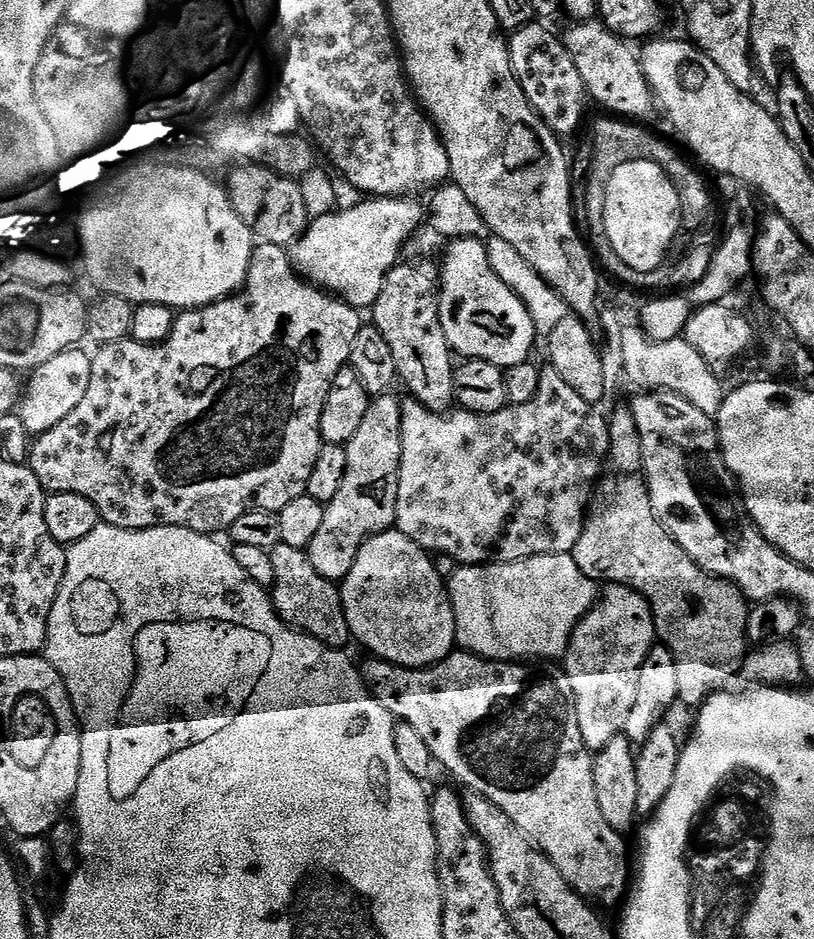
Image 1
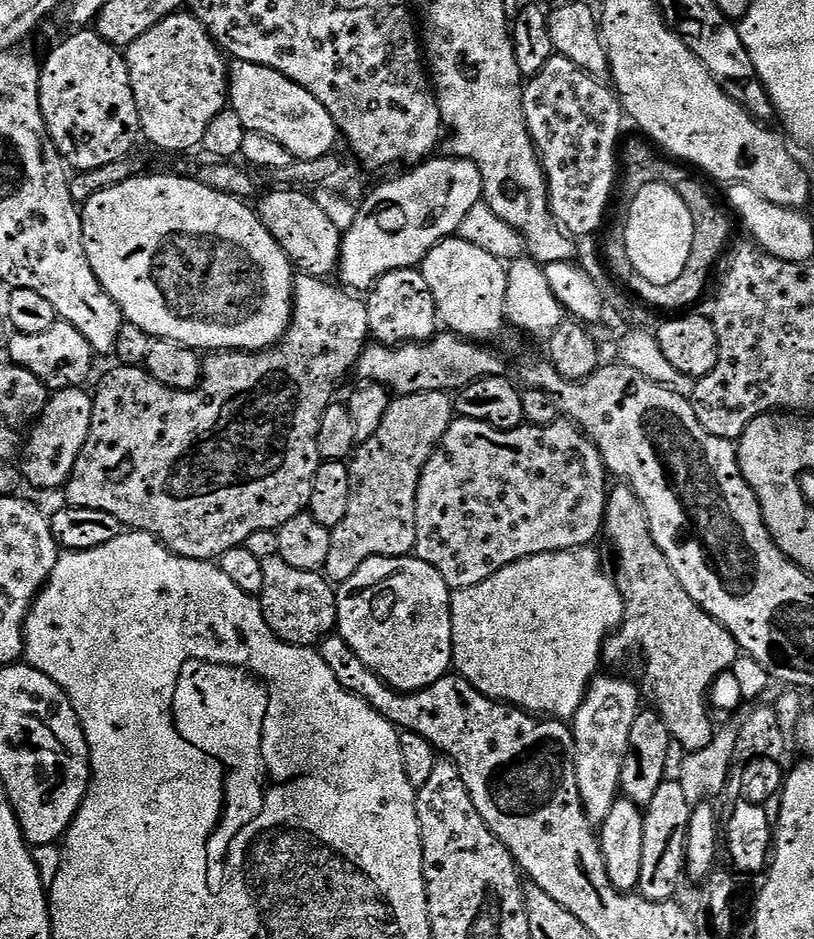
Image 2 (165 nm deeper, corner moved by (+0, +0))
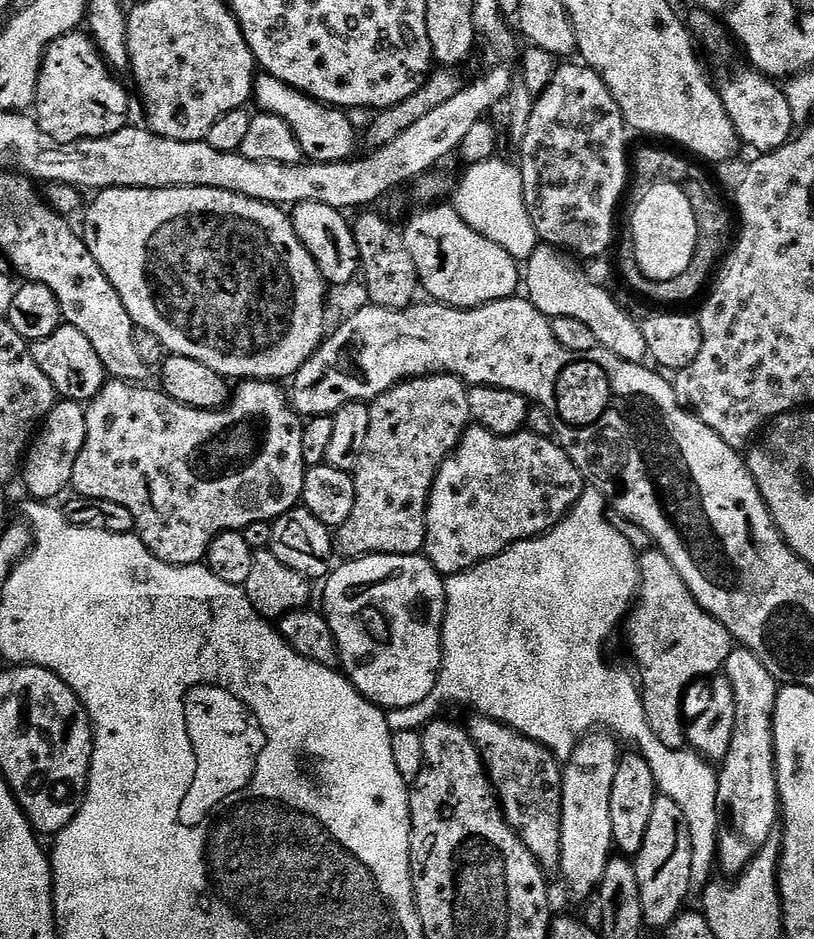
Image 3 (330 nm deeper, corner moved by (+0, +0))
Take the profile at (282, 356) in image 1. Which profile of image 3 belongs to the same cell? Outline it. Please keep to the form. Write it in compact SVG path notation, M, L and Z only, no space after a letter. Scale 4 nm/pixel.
M115 378L109 379L105 383L104 388L97 394L95 398L90 401L86 408L86 442L82 446L82 450L78 454L78 462L74 462L74 474L72 475L71 487L76 488L75 495L77 497L85 496L86 498L98 498L99 500L105 500L106 502L118 502L118 506L126 506L126 510L130 510L130 514L134 514L134 522L136 523L134 532L135 535L140 537L140 540L147 546L150 551L153 552L157 558L167 564L199 564L207 557L208 550L211 544L216 540L217 536L223 534L223 532L240 532L241 530L247 530L251 524L260 524L265 522L271 522L277 520L279 516L284 516L291 508L297 507L301 503L304 495L304 473L306 471L306 465L304 462L304 455L302 454L302 438L304 437L304 424L301 417L292 408L289 403L289 397L286 395L285 389L281 387L279 383L271 380L245 380L235 385L234 391L231 393L230 399L223 408L191 408L186 406L182 402L178 402L174 398L170 398L159 387L153 386L153 388L144 388L143 383L129 382L126 380L118 380Z

